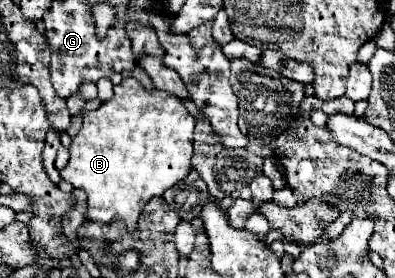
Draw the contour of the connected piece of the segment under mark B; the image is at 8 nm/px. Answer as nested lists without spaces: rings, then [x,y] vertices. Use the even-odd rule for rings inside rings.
[[[127,77],[115,85],[115,95],[109,101],[103,101],[101,107],[85,113],[81,131],[73,137],[69,147],[71,159],[61,171],[61,179],[87,193],[87,221],[111,223],[113,219],[121,219],[133,225],[137,223],[137,217],[151,197],[161,197],[165,189],[173,187],[189,173],[193,153],[193,127],[195,119],[183,107],[179,97],[157,89],[147,91],[137,79]]]

